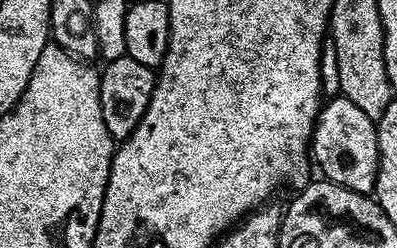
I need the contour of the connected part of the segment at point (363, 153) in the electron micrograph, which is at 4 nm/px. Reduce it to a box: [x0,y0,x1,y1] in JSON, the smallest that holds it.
[311,97,379,195]

